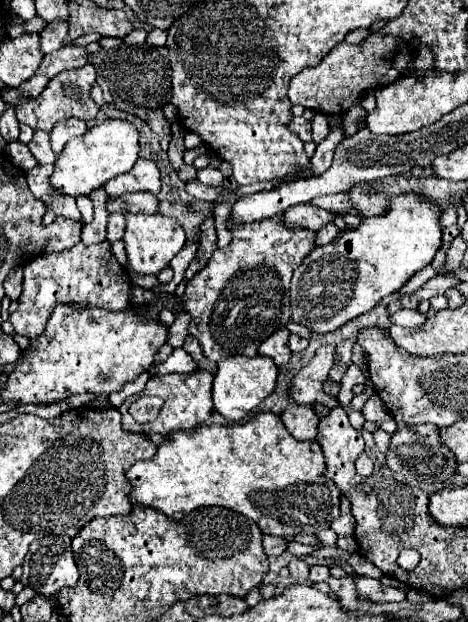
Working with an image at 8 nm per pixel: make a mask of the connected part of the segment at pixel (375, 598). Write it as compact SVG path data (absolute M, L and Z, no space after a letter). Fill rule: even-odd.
M357 576L353 580L355 580L357 590L361 592L361 596L369 602L383 604L383 602L401 602L401 600L405 600L405 590L385 588L379 580L373 580L373 578L367 578L367 576Z

